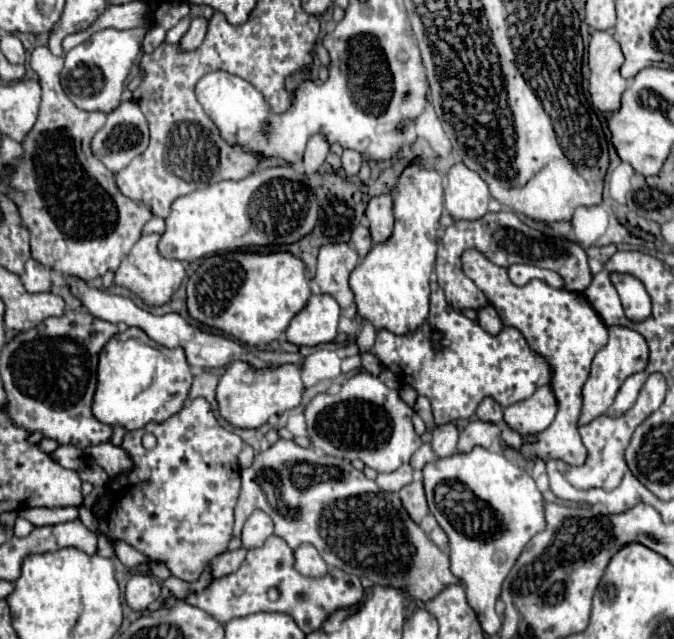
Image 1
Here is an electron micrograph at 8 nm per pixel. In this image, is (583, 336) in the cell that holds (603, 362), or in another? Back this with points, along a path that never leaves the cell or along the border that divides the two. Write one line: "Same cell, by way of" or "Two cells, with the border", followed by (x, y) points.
Two cells, with the border (579, 427), (577, 422), (582, 410), (582, 389), (588, 380), (595, 354), (608, 342), (608, 327)

